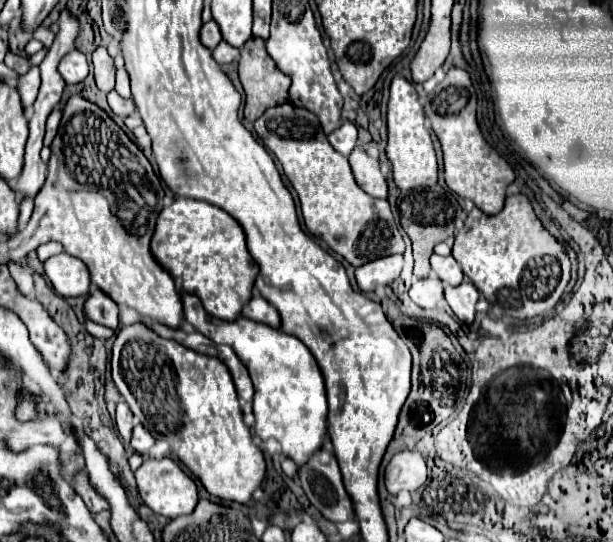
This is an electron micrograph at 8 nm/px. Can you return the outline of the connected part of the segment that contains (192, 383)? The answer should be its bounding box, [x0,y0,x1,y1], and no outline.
[112,322,266,504]

